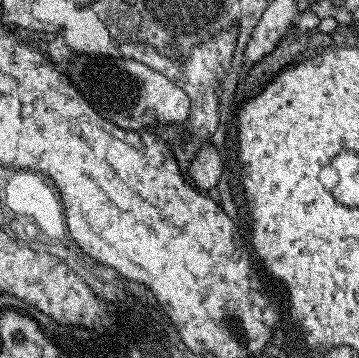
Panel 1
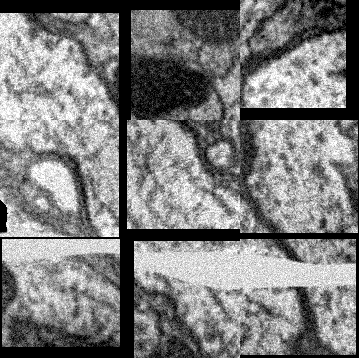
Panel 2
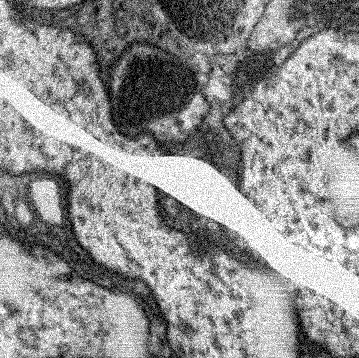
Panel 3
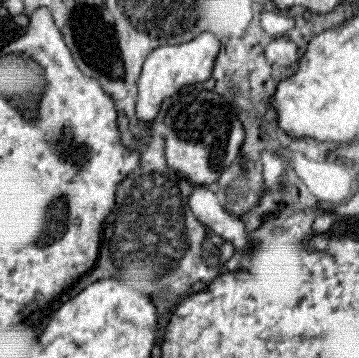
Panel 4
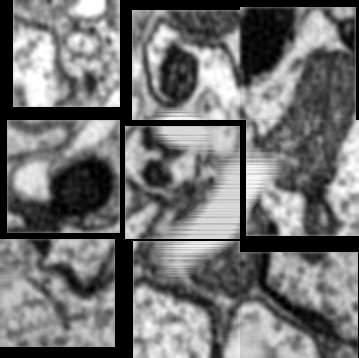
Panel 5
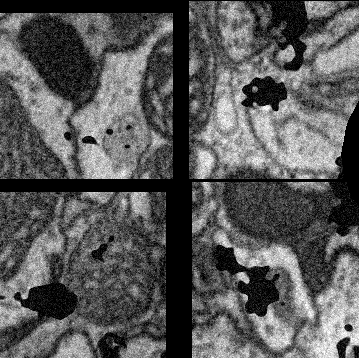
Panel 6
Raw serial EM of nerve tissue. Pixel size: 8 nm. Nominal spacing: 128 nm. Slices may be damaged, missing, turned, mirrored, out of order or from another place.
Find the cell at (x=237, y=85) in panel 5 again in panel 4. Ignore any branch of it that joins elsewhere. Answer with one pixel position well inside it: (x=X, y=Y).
(x=164, y=72)

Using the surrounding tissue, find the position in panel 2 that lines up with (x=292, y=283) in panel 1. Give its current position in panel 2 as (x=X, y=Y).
(x=301, y=295)

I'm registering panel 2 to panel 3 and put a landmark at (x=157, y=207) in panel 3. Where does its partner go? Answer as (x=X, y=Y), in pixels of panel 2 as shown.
(x=191, y=166)

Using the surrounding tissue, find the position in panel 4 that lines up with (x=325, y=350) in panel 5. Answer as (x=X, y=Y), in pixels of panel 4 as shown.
(x=32, y=337)

